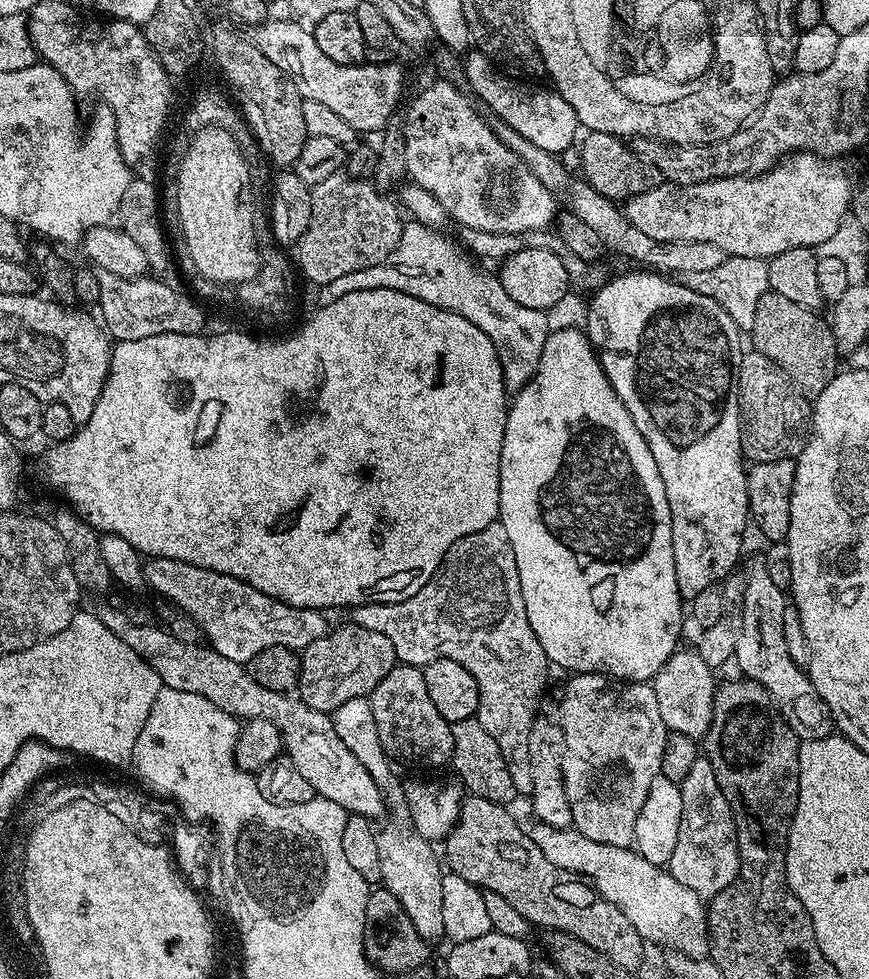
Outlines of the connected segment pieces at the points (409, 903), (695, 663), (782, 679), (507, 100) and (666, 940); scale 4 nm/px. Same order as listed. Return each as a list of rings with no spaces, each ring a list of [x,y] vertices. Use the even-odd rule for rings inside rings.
[[[396,824],[393,828],[380,828],[377,831],[378,854],[382,854],[382,874],[380,880],[383,887],[398,898],[402,910],[410,914],[410,922],[418,934],[429,942],[435,942],[444,936],[444,927],[442,926],[442,871],[441,861],[429,841],[416,833],[416,829],[411,826]]]
[[[699,651],[673,652],[666,666],[658,670],[658,674],[652,677],[650,683],[658,698],[658,710],[662,714],[662,722],[668,727],[669,732],[686,734],[695,741],[707,736],[714,714],[718,676],[714,669],[703,660]]]
[[[756,558],[748,564],[742,603],[742,630],[734,658],[738,666],[742,666],[744,676],[758,681],[771,694],[780,715],[788,721],[801,741],[821,740],[833,735],[834,721],[830,706],[812,685],[811,676],[797,666],[786,648],[786,610],[790,604],[785,589],[778,586],[772,569],[764,565],[763,559]]]
[[[475,50],[463,57],[462,76],[468,79],[467,87],[471,95],[485,109],[488,107],[499,123],[510,126],[510,130],[518,130],[526,142],[534,142],[534,146],[542,146],[542,150],[557,154],[564,154],[572,143],[572,147],[577,143],[576,131],[581,131],[581,122],[574,114],[574,106],[570,106],[570,102],[566,102],[566,98],[562,98],[555,90],[535,92],[530,85],[511,80],[516,78],[502,70],[495,60]]]
[[[543,822],[533,825],[530,835],[536,848],[542,850],[542,854],[546,854],[546,858],[554,862],[554,866],[591,882],[602,898],[616,904],[618,910],[622,910],[622,914],[630,918],[630,926],[634,926],[634,930],[638,930],[640,937],[649,945],[665,944],[668,948],[677,948],[677,953],[687,954],[693,958],[703,957],[709,951],[705,901],[694,890],[682,886],[682,882],[678,882],[678,878],[674,878],[671,872],[658,865],[652,865],[632,848],[606,846],[606,842],[594,842],[594,838],[586,838],[586,834],[582,834],[575,826],[556,828]]]

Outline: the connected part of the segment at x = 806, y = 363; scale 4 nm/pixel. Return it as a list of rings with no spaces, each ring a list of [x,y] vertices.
[[[770,290],[762,298],[754,326],[750,329],[751,347],[766,358],[778,362],[778,366],[782,366],[782,370],[786,370],[786,374],[790,374],[793,382],[806,394],[821,392],[838,371],[836,334],[829,321],[825,317],[823,320],[820,314]]]

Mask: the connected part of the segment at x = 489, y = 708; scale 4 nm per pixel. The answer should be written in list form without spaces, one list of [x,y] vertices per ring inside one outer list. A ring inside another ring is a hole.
[[[497,522],[486,530],[466,534],[450,546],[446,558],[418,594],[393,604],[360,604],[351,609],[350,620],[386,634],[401,664],[423,666],[438,658],[450,658],[466,666],[478,682],[480,725],[498,742],[517,793],[531,793],[530,734],[550,665],[527,617],[518,562],[506,526]]]

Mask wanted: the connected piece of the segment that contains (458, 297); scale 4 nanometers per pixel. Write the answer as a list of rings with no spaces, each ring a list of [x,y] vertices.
[[[409,219],[403,225],[397,249],[387,263],[356,270],[323,285],[323,299],[337,300],[342,298],[342,294],[350,294],[354,290],[393,288],[414,298],[422,298],[422,302],[462,314],[466,322],[474,322],[474,326],[478,326],[478,330],[482,330],[482,334],[494,342],[504,374],[504,385],[509,393],[520,392],[540,369],[550,331],[549,313],[543,308],[518,306],[518,302],[506,294],[495,275],[487,276],[463,247],[455,248],[444,234],[443,231]]]

